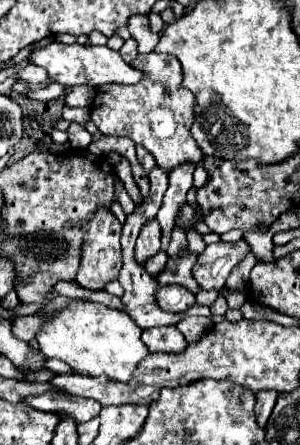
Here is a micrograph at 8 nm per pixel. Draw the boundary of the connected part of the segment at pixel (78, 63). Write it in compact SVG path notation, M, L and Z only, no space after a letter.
M48 43L46 47L34 47L28 61L32 65L38 65L42 69L46 69L50 81L56 81L64 87L74 87L74 85L106 85L106 83L124 83L124 85L134 85L142 79L142 73L134 67L130 67L128 63L124 63L124 59L120 57L118 51L104 47L96 47L96 45L62 45L62 43Z

